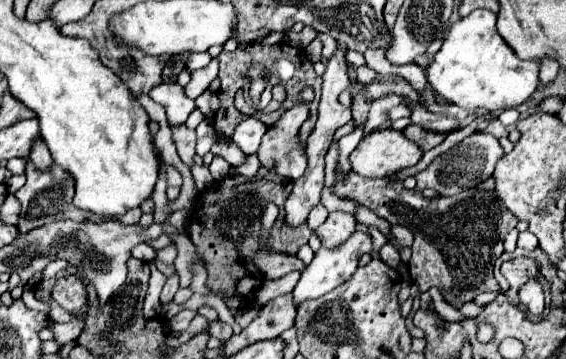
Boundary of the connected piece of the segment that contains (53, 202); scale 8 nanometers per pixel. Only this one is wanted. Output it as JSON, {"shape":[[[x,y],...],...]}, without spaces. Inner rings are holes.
{"shape":[[[28,162],[26,178],[28,178],[26,184],[16,192],[16,198],[22,204],[22,212],[20,212],[20,220],[18,220],[18,232],[30,232],[32,228],[38,228],[38,226],[44,226],[44,224],[56,222],[56,220],[66,220],[66,218],[72,218],[72,220],[94,220],[94,222],[110,218],[110,216],[94,216],[90,212],[78,210],[72,204],[74,180],[58,164],[52,164],[52,168],[48,172],[40,172],[40,170],[36,170],[36,166],[32,162]]]}

